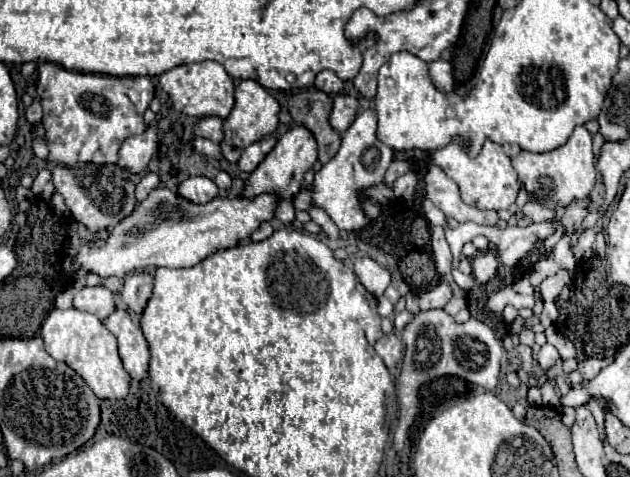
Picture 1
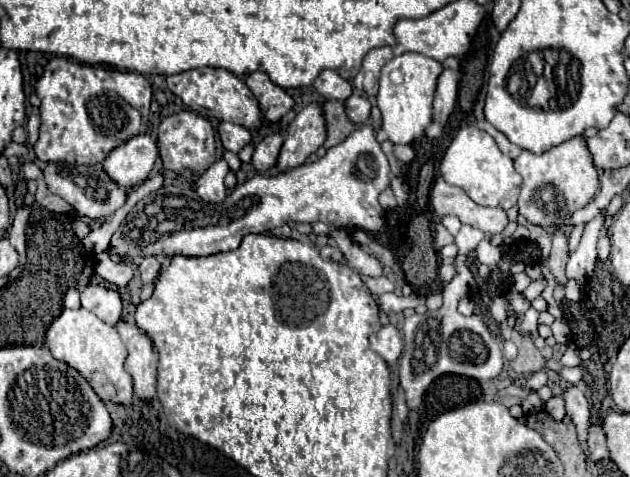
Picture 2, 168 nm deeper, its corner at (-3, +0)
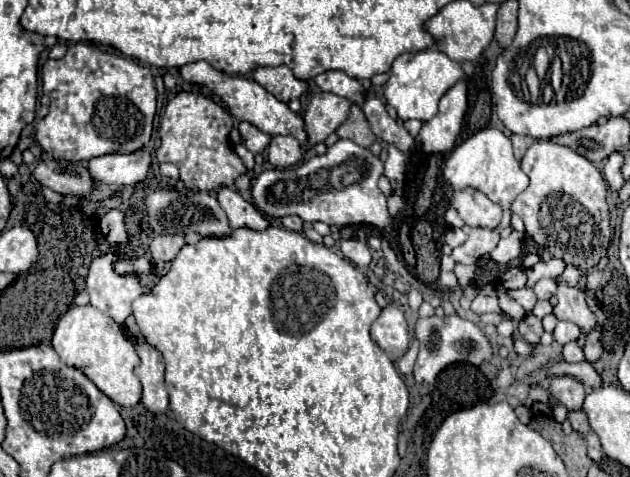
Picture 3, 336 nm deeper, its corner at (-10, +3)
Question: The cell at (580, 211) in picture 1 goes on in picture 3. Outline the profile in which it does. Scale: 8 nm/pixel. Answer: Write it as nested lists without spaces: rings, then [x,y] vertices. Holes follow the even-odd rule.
[[[558,278],[558,304],[554,306],[554,316],[558,320],[570,320],[580,326],[584,334],[588,334],[596,326],[594,314],[588,310],[584,292],[578,286],[568,286],[564,280]]]

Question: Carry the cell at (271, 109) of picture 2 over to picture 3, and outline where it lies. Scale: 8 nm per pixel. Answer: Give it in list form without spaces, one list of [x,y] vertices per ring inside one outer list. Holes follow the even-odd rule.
[[[288,66],[256,68],[254,70],[254,80],[286,104],[292,102],[292,100],[298,100],[308,86],[304,80],[294,78],[294,74]]]

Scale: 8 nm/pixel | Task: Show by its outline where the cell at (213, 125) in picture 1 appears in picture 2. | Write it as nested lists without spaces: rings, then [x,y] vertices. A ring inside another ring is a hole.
[[[221,123],[219,129],[217,129],[219,137],[221,137],[221,143],[227,151],[241,151],[245,145],[249,145],[253,141],[253,135],[251,131],[247,131],[245,127],[241,125],[235,125],[235,123]]]

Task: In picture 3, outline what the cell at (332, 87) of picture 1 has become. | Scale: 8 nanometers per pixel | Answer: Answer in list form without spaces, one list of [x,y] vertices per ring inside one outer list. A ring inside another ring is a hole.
[[[330,70],[316,76],[316,84],[320,86],[320,90],[348,98],[354,104],[362,104],[366,100],[362,84],[356,78],[350,78],[348,74],[338,72],[338,70]]]

